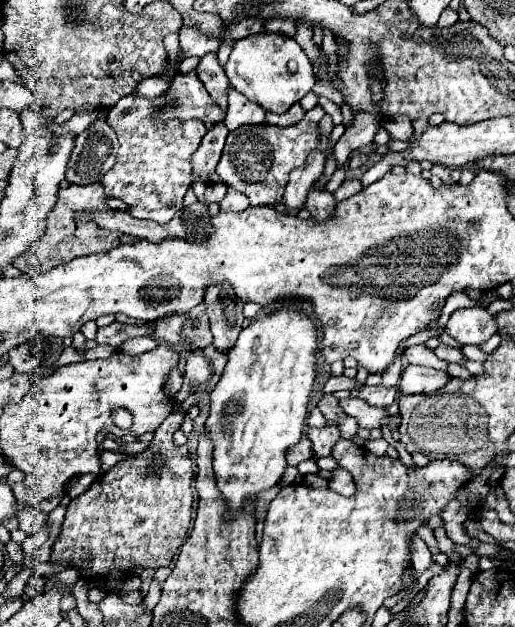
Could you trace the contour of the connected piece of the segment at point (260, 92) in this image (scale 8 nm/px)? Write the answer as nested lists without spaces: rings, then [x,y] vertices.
[[[255,34],[233,44],[229,62],[225,64],[231,88],[247,96],[247,100],[259,104],[263,110],[273,114],[287,112],[307,92],[311,92],[317,76],[313,66],[295,38],[283,34]]]

